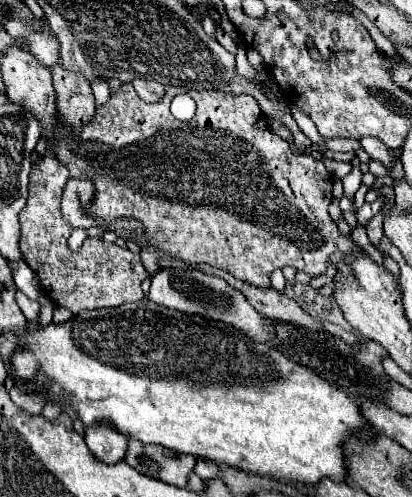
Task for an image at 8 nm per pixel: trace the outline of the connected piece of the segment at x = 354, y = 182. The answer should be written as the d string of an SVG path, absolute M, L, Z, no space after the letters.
M355 168L354 173L351 172L342 179L344 194L352 200L352 209L355 215L357 215L358 208L355 205L354 195L362 183L362 176L360 169Z

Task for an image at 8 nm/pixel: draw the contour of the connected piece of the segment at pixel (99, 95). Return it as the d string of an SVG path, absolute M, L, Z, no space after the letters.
M94 81L92 91L94 91L96 107L100 107L100 105L106 101L106 89L108 89L108 81Z

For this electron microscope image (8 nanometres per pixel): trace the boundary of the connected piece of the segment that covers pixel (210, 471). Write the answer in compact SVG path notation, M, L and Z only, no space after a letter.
M196 457L196 465L194 465L194 473L202 479L208 479L208 475L214 475L218 477L220 473L219 466L214 463L214 461L206 461L206 459L200 459Z

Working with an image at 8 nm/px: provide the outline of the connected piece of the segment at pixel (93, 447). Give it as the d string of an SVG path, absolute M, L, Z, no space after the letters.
M92 425L84 429L84 439L90 451L104 463L118 463L124 459L128 437L120 435L112 425Z

